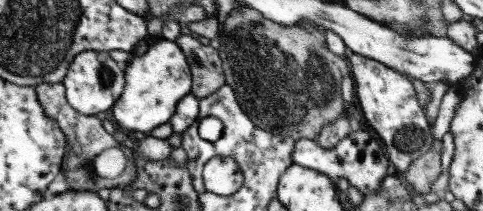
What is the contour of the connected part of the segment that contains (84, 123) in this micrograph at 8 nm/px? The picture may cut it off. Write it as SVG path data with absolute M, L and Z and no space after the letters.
M49 81L47 83L40 83L34 86L36 91L36 98L41 104L41 107L45 110L45 113L54 119L59 129L63 132L64 141L68 143L70 152L62 156L60 172L65 180L65 187L68 187L68 191L82 191L92 188L107 189L111 188L123 188L127 184L131 184L135 180L134 157L128 154L126 160L126 166L123 169L123 173L114 179L103 179L103 177L97 177L93 168L91 167L91 161L93 157L98 153L101 153L104 149L117 148L118 143L111 137L111 134L107 134L101 126L101 120L96 115L81 115L77 113L64 98L64 87L61 82L55 83Z

